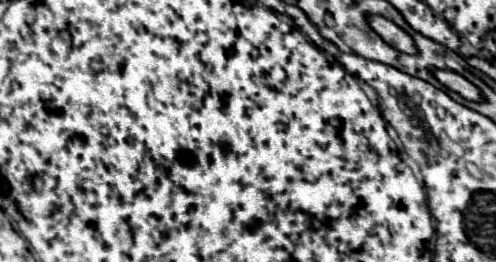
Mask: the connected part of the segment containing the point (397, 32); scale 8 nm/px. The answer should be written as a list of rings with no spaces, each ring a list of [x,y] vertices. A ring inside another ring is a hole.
[[[370,17],[370,27],[392,47],[396,47],[398,51],[402,53],[418,53],[416,45],[414,45],[414,39],[404,31],[400,29],[398,25],[394,25],[390,19],[384,19],[384,17]]]

